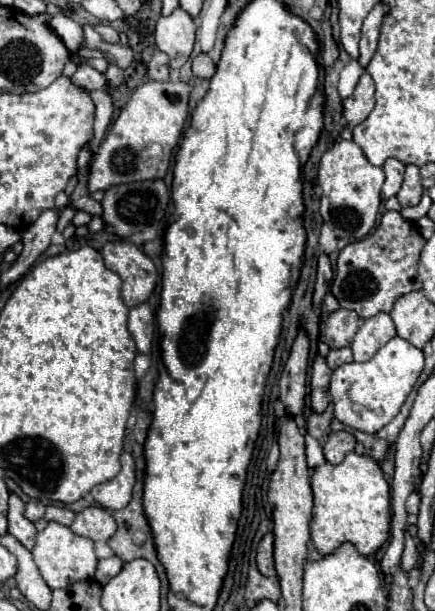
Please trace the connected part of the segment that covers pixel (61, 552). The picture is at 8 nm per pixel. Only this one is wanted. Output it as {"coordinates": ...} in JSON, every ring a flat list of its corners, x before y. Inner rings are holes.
{"coordinates":[[49,521,43,531,37,533,35,547,33,547,33,561,39,567,41,577,49,585,49,589,61,589,77,581,87,581,93,579,95,567,97,567,97,557,93,551,93,541,73,535,73,531,65,525,59,525,55,521]]}

